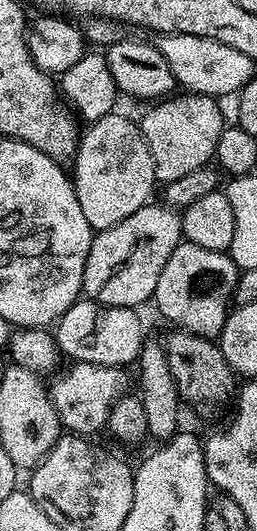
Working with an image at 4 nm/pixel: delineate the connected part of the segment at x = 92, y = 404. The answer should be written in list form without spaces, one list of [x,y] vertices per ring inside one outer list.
[[[86,360],[75,362],[68,370],[62,370],[60,369],[54,375],[56,378],[49,382],[50,397],[62,425],[70,433],[95,436],[99,429],[102,431],[106,427],[107,417],[116,402],[128,393],[128,371],[118,366],[102,366]]]

